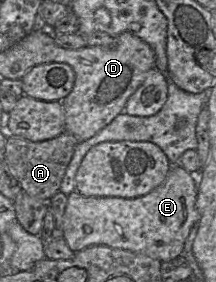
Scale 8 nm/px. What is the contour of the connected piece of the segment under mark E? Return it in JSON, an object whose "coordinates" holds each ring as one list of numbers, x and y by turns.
{"coordinates":[[179,164,171,167,162,185,144,196,86,197,74,191,68,195,62,236,74,252,93,245,106,245,167,262,180,256,193,224,199,220,197,191,198,176]]}

